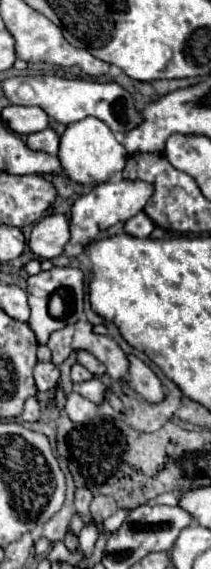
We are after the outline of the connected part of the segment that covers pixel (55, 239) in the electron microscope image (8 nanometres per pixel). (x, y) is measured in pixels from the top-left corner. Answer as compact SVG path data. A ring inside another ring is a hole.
M49 214L33 226L29 248L41 258L55 258L63 254L65 244L69 242L69 220L65 214Z

